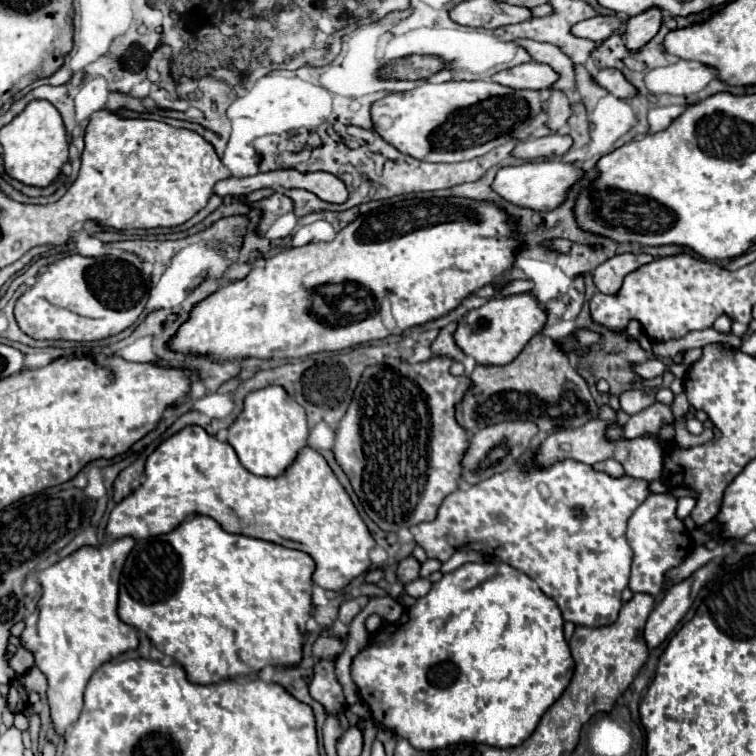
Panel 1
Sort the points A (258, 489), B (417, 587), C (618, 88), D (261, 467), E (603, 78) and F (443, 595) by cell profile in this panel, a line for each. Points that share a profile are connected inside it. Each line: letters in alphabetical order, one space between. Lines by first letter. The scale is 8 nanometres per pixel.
A
B
C E
D
F

